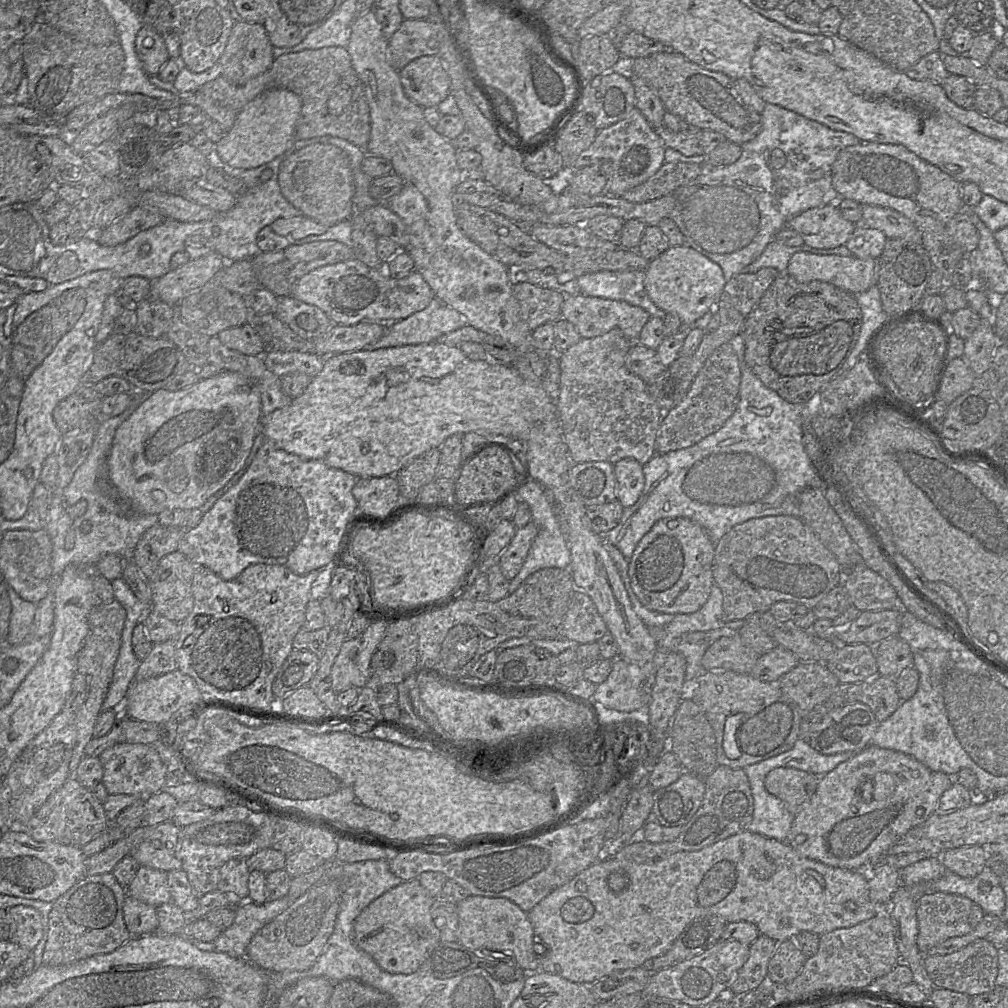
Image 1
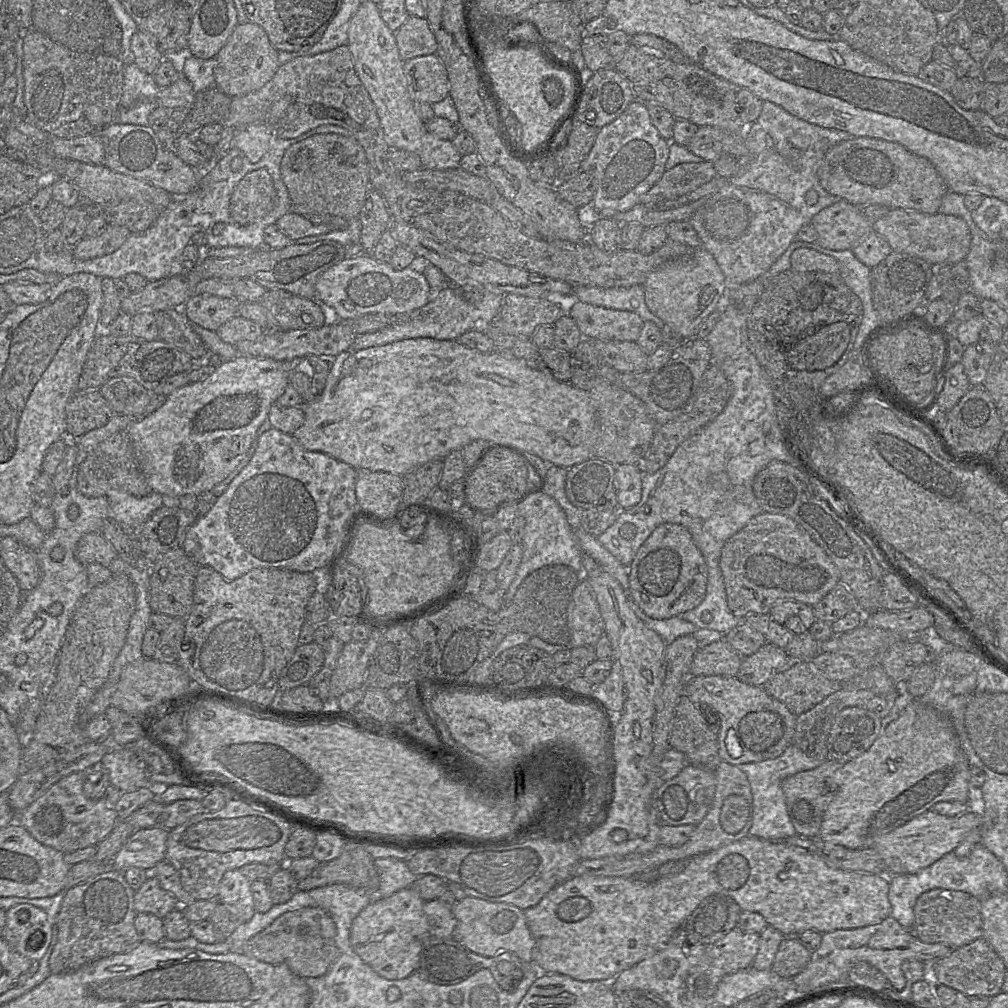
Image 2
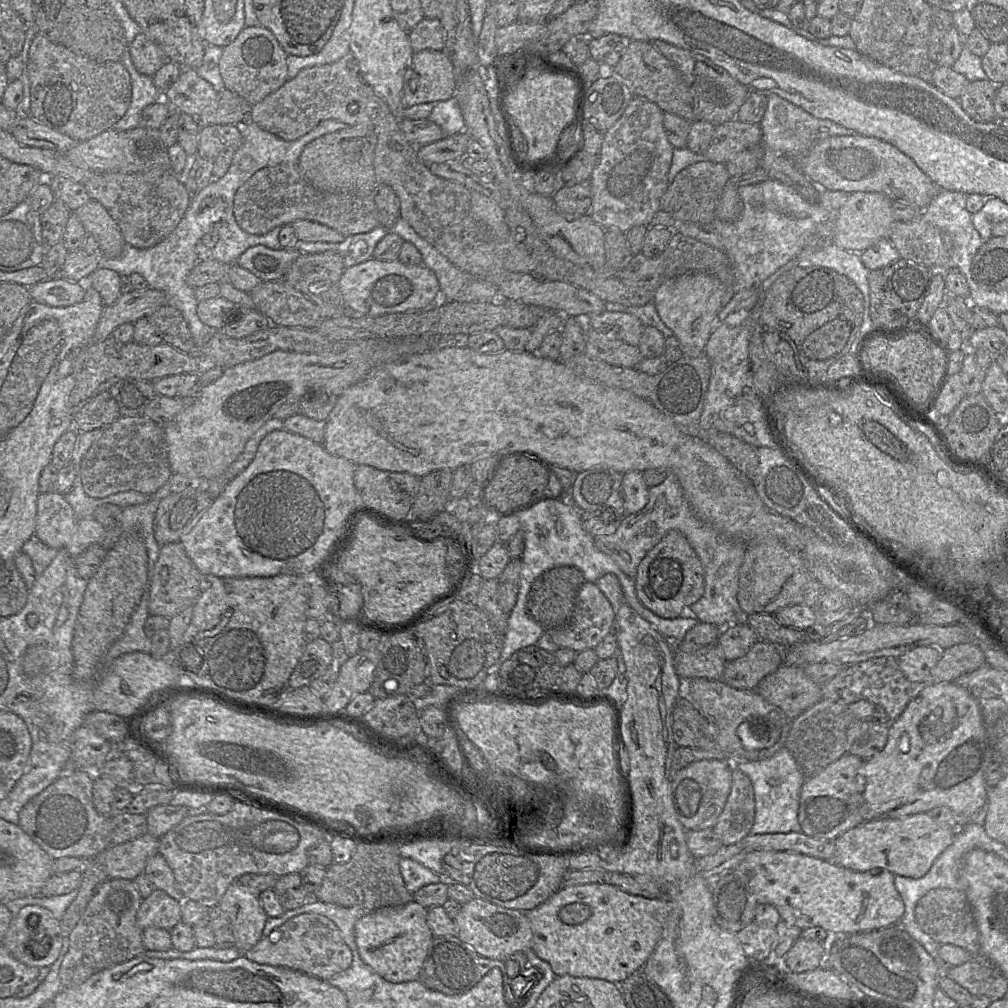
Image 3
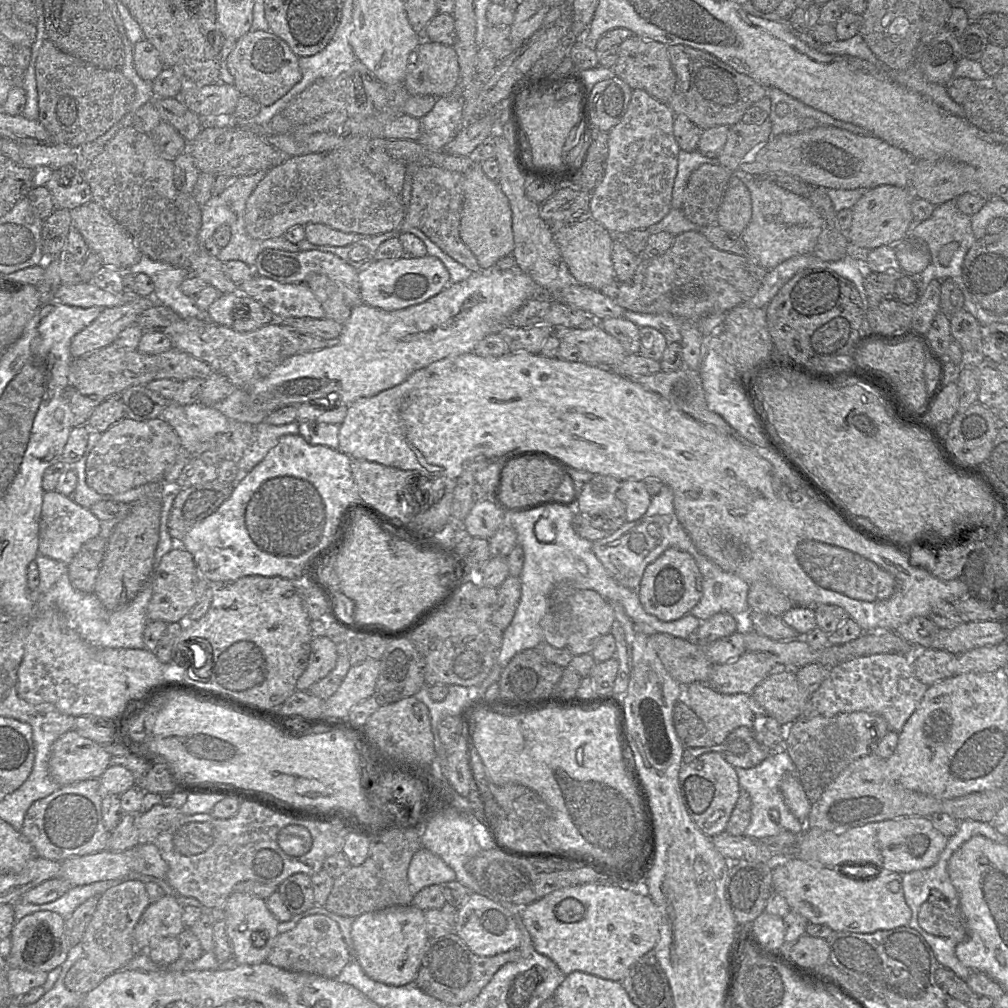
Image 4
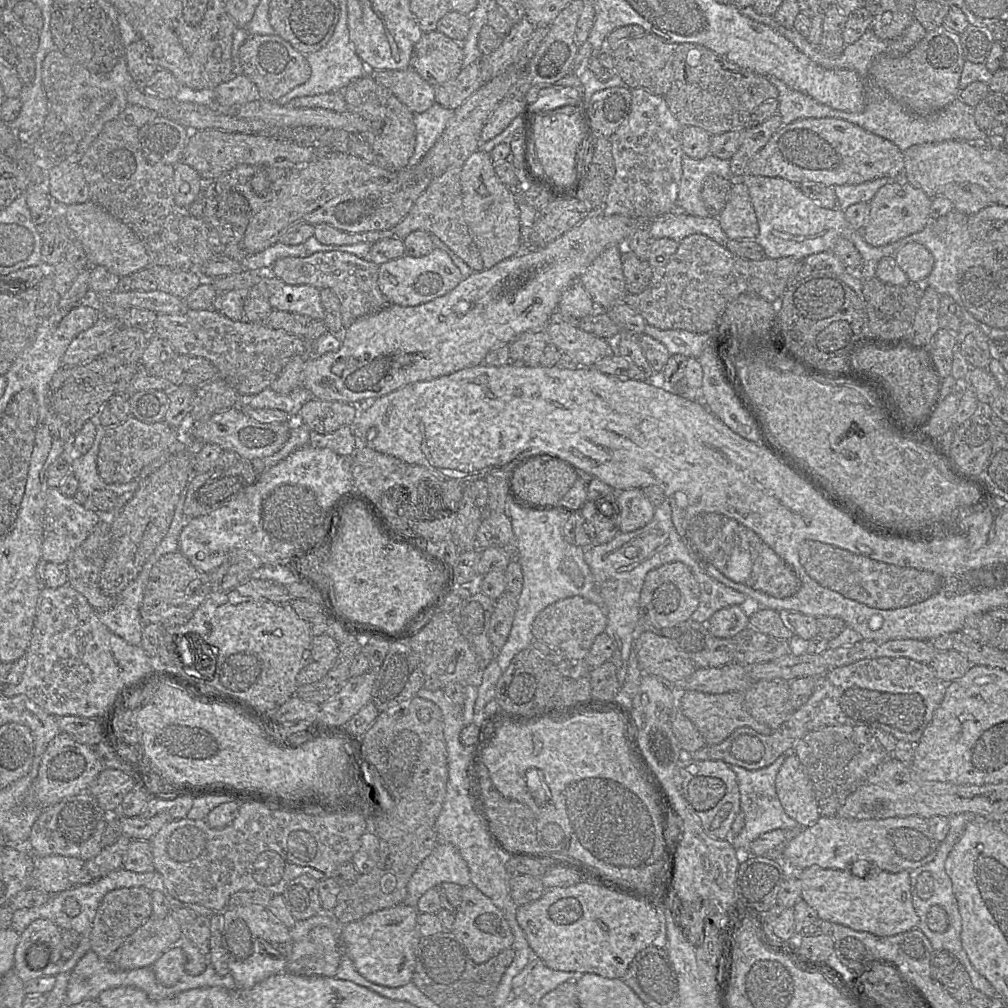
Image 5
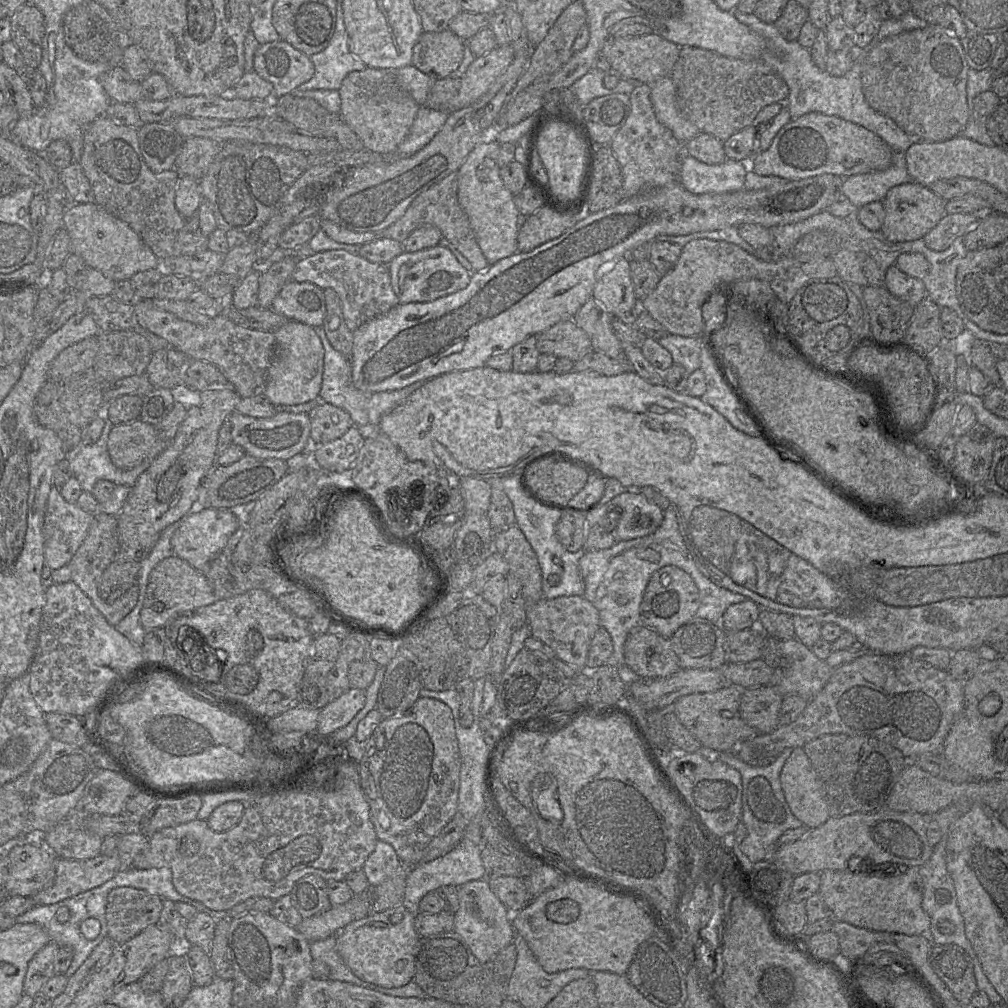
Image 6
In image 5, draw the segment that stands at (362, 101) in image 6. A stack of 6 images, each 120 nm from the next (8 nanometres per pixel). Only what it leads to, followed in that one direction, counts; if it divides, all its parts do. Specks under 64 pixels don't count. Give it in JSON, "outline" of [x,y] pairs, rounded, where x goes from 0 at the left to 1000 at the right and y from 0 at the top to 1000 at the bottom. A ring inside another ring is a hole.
{"outline":[[[362,74],[348,80],[339,89],[344,103],[344,110],[355,113],[364,120],[376,120],[376,132],[357,132],[367,144],[372,164],[386,169],[395,170],[406,164],[413,141],[413,125],[411,113],[386,88],[376,83],[368,75]]]}

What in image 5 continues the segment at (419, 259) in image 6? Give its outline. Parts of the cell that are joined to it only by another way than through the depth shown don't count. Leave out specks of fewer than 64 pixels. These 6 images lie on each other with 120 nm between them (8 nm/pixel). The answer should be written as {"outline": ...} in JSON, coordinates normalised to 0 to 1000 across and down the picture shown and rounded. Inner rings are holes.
{"outline":[[[438,247],[419,255],[401,253],[376,263],[375,283],[386,302],[414,304],[439,294],[450,287],[459,274],[446,254]]]}

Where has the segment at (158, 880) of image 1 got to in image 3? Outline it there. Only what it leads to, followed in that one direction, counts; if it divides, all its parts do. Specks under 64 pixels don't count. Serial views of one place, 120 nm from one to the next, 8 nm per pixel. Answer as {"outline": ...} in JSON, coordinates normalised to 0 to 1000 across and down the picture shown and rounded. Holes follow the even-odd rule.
{"outline":[[[154,882],[140,895],[135,909],[138,921],[156,920],[169,924],[181,913],[181,896],[162,883]]]}

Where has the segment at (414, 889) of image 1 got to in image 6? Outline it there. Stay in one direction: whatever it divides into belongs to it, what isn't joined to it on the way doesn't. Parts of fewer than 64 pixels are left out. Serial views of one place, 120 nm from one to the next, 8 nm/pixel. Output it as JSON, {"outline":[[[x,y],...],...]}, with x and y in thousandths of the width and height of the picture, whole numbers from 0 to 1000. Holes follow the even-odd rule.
{"outline":[[[400,897],[353,913],[334,929],[334,943],[342,956],[358,972],[394,980],[410,972],[412,947],[417,929],[411,919],[412,909]]]}

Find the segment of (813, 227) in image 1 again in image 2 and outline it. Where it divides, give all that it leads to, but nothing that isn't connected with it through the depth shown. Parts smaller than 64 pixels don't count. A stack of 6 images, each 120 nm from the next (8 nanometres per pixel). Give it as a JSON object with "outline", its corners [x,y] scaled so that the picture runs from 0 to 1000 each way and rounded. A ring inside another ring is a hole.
{"outline":[[[836,197],[811,211],[804,222],[811,230],[811,241],[828,249],[845,248],[865,229],[866,221],[848,204]]]}

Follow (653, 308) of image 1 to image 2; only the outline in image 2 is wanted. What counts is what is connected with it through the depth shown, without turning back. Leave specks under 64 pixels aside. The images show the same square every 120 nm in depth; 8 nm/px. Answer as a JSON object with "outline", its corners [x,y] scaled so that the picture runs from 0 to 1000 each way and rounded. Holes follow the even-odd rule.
{"outline":[[[639,283],[623,286],[569,285],[568,297],[604,307],[632,311],[638,317],[649,319],[657,327],[660,319],[649,313],[641,303]]]}

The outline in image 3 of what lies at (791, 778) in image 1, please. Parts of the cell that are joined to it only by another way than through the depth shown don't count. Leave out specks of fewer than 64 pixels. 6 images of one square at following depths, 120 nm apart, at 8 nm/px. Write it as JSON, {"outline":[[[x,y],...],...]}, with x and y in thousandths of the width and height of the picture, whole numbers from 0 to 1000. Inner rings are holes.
{"outline":[[[838,748],[810,770],[799,774],[792,804],[796,826],[808,832],[828,833],[857,815],[854,801],[857,798],[858,772],[853,769],[857,755],[851,750]]]}

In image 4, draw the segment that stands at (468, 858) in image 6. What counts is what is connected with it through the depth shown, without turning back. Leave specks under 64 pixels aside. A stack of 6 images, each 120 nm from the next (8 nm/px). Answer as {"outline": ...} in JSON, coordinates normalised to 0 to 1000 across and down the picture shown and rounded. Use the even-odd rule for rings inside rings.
{"outline":[[[422,841],[414,844],[407,854],[405,874],[411,888],[427,878],[437,878],[451,873],[451,864],[436,849]]]}

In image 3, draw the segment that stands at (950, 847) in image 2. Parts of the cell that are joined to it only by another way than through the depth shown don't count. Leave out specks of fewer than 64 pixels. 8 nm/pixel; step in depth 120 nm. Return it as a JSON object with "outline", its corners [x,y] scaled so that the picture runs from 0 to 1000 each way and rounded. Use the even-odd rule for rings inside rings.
{"outline":[[[921,807],[857,814],[828,832],[825,854],[850,865],[876,862],[887,869],[910,872],[916,870],[944,837],[947,826],[943,819],[931,816]]]}

